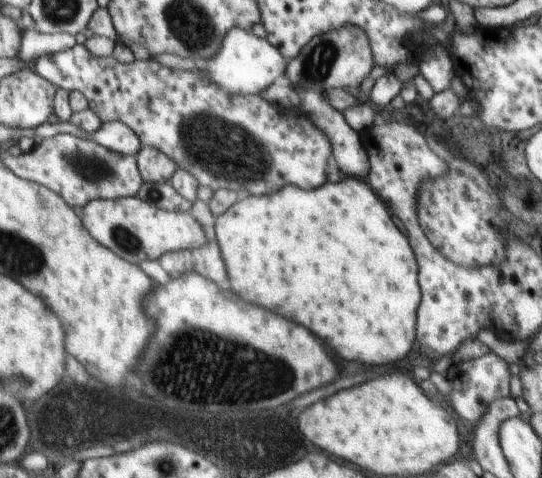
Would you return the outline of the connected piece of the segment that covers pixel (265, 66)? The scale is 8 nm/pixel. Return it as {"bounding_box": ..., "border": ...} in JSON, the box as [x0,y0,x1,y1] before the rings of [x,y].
{"bounding_box":[197,28,287,95],"border":[[[232,28],[224,36],[218,52],[202,64],[208,64],[207,73],[197,73],[211,79],[232,95],[259,95],[275,82],[284,80],[287,60],[267,39],[255,36],[252,30]]]}

